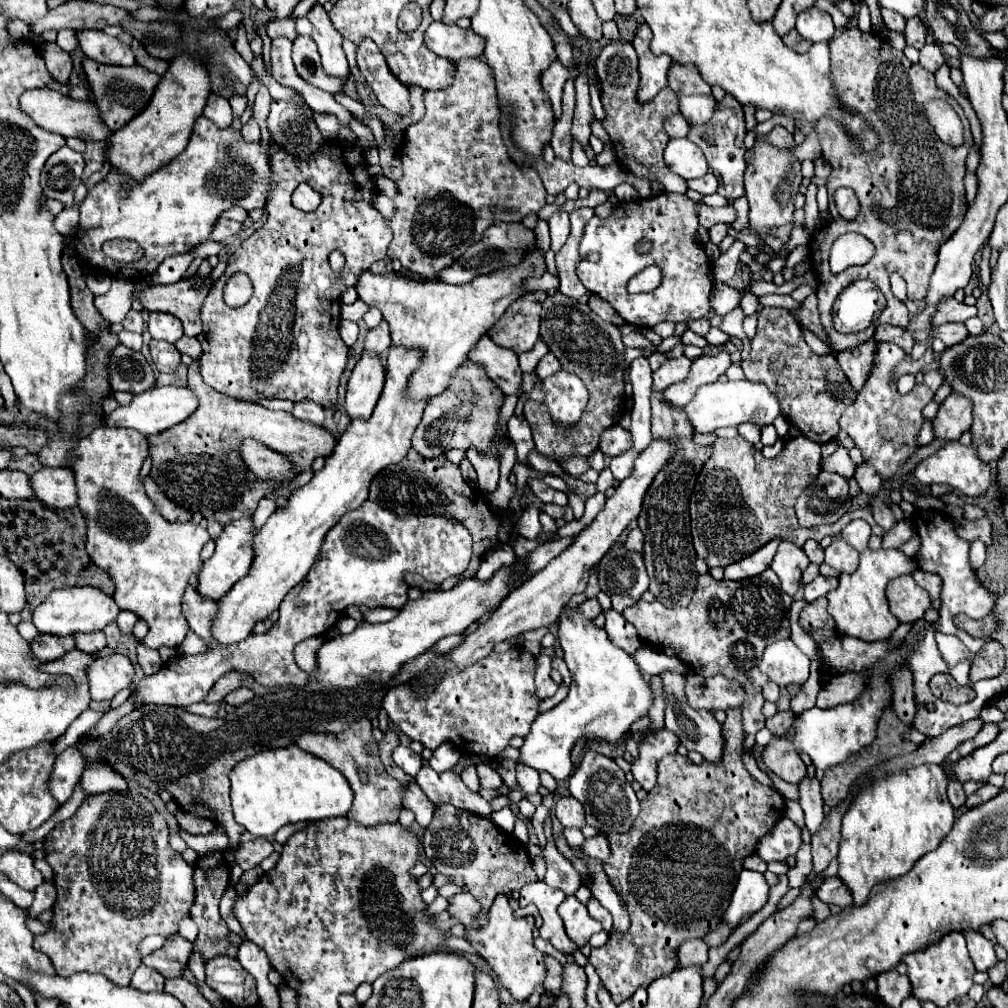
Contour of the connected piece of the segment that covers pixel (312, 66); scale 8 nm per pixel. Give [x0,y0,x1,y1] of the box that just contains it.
[292,36,338,92]

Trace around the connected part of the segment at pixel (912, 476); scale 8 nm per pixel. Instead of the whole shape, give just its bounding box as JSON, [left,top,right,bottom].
[906,442,992,496]

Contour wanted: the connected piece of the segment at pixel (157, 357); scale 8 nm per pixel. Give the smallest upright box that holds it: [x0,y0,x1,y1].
[150,340,180,374]

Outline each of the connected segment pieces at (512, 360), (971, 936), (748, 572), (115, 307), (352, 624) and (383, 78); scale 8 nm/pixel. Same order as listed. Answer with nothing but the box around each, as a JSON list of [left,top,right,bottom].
[[472,334,522,394],[964,932,998,972],[724,540,780,580],[96,278,132,322],[336,616,364,634],[356,40,408,116]]

